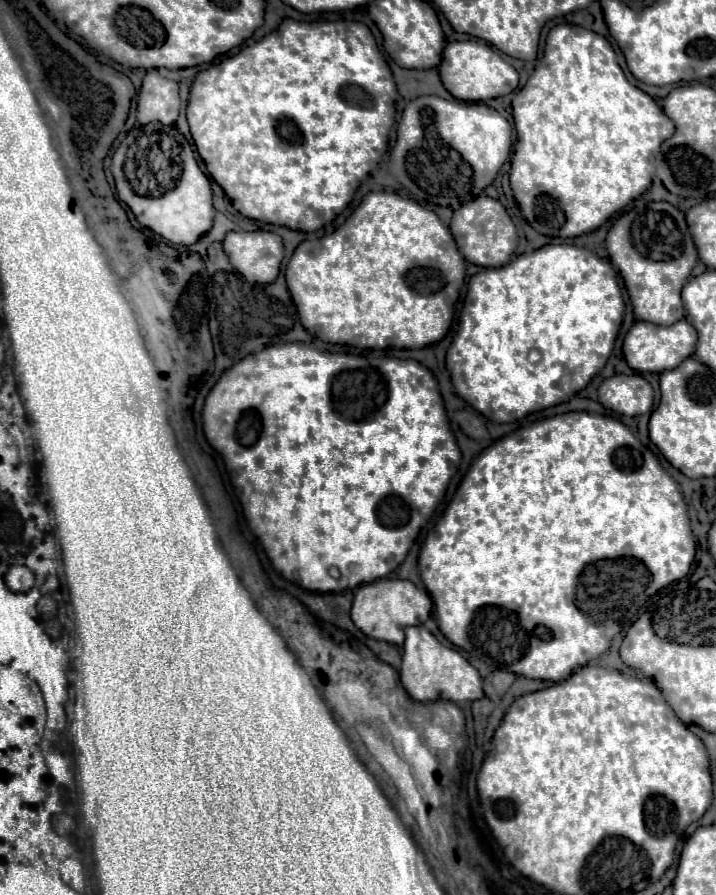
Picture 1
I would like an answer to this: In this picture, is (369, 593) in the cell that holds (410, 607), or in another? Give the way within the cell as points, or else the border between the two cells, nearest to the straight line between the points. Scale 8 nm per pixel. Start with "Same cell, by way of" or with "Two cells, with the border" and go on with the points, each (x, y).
Same cell, by way of (390, 596)

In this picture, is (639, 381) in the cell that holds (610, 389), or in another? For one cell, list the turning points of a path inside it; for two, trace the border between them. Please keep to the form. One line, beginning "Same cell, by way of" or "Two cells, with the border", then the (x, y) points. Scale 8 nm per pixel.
Same cell, by way of (617, 380)

